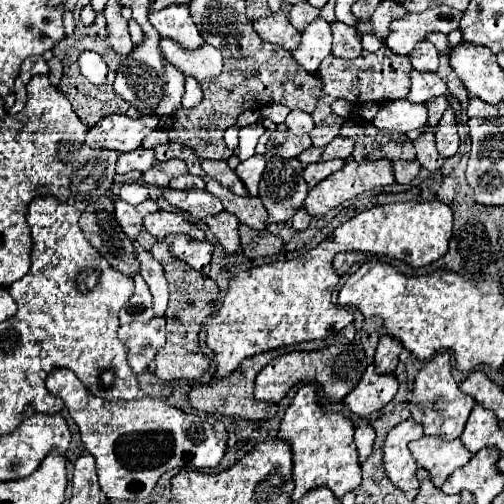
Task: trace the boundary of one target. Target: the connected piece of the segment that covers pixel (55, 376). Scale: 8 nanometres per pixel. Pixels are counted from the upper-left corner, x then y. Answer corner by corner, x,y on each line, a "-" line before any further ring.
68,368
52,370
46,378
46,388
54,396
66,402
70,416
76,420
80,428
80,436
86,450
96,458
98,480
102,484
100,488
108,498
116,498
116,500
148,498
158,478
164,472
172,468
214,468
220,464
224,456
228,432
226,432
226,426
210,414
186,414
174,406
168,406
160,398
152,398
152,396
142,396
134,400
114,400
114,402
96,398
84,388
78,376

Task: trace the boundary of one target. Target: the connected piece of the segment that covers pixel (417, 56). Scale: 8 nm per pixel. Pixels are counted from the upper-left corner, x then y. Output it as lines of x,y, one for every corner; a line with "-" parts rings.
428,40
418,42
418,46
414,46
414,50
410,52
410,64
414,70
420,70
420,72
436,72
438,70
438,52
436,52
434,44
430,44

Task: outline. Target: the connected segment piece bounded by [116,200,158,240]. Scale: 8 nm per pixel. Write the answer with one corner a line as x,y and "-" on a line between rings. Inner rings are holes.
116,200
116,220
122,226
122,230
126,232
126,236
130,236
132,240
138,238
138,234
142,230
144,216
150,212
156,212
156,210
158,210
158,206
154,200
146,200
136,206
130,206
122,200

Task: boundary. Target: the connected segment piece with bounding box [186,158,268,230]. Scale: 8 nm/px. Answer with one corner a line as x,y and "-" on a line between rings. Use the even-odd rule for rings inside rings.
192,158
192,160
186,162
186,164
188,164
188,172
190,172
190,174
198,174
200,178
204,178
206,190
208,190
210,194
214,194
216,198
220,198
222,204
224,204
224,208
226,208
228,212
236,214
242,224
246,224
246,226
250,226
250,228
254,228
254,230
266,228
266,218
268,218
268,214
266,214
266,208
262,206
262,200
260,200
258,196
240,198
240,196
232,194
230,190
226,190
224,186
220,186
214,178
210,180
210,176
200,168
200,160
198,160
198,158

